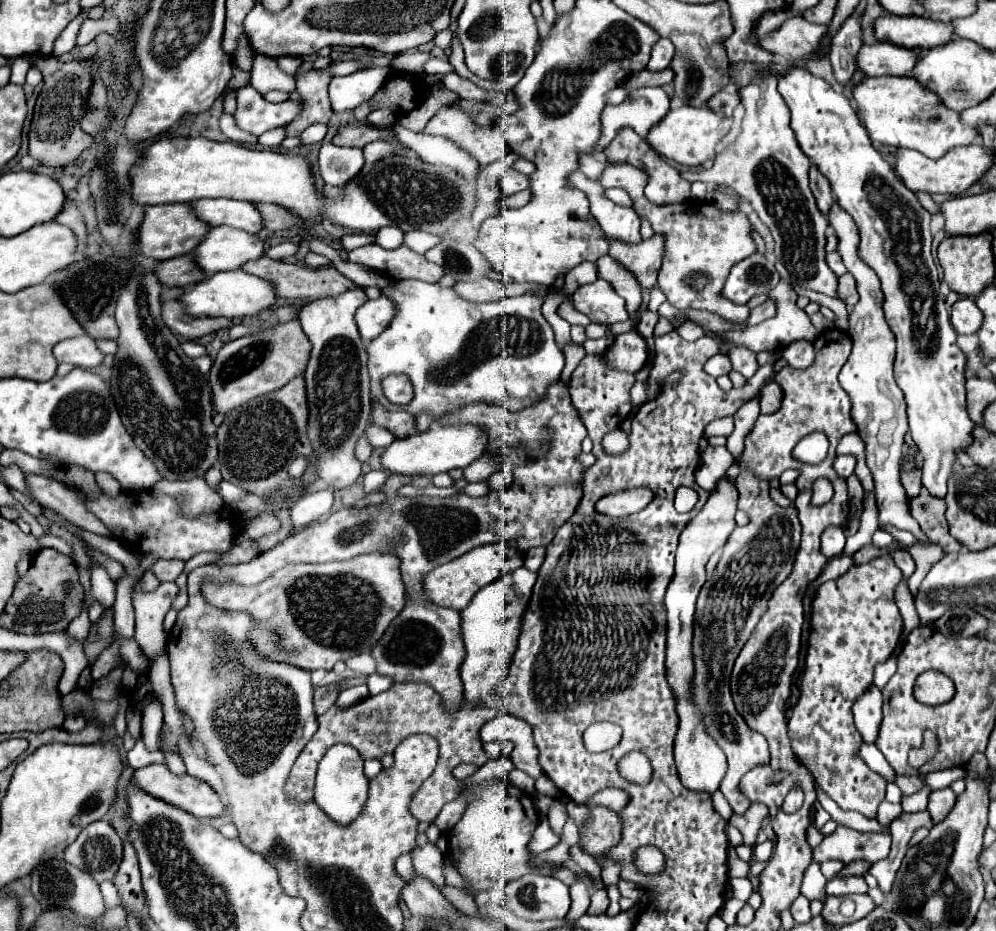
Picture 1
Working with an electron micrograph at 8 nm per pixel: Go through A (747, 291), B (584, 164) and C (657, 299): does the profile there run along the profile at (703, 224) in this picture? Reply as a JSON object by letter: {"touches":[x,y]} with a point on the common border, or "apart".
{"A":{"touches":[726,278]},"B":{"touches":[601,171]},"C":{"touches":[662,291]}}

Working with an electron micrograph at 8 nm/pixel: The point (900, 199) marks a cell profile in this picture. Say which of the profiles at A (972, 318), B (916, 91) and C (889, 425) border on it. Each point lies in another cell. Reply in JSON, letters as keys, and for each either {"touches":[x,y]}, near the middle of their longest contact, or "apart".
{"A":{"touches":[951,323]},"B":{"touches":[868,133]},"C":{"touches":[882,308]}}

